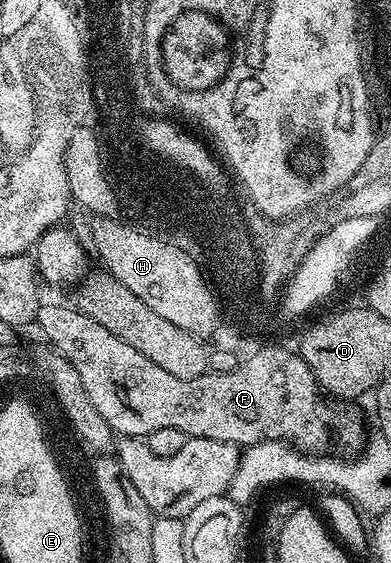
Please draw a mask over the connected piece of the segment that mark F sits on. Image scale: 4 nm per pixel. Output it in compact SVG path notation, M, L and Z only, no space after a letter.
M42 304L41 310L37 312L35 322L36 328L41 328L41 333L46 337L48 344L56 349L58 353L63 354L71 363L71 367L75 367L75 371L79 371L79 379L83 383L83 391L87 391L87 399L91 399L91 403L95 403L95 411L99 411L99 415L103 415L103 419L107 419L107 423L112 427L114 434L123 437L140 437L147 439L151 435L151 431L160 431L163 427L175 427L175 431L183 431L186 437L202 437L203 439L219 439L223 443L231 443L238 447L248 447L257 445L261 441L284 441L293 443L296 437L306 437L309 441L318 441L319 444L329 444L334 454L349 455L354 451L360 450L363 445L363 438L366 436L365 429L361 426L361 417L353 409L348 409L348 404L331 403L335 405L324 405L321 402L323 398L322 390L314 380L309 380L309 373L305 371L305 365L297 358L290 357L289 353L281 352L278 349L271 349L268 352L257 354L257 357L249 361L244 369L239 369L237 373L232 373L228 377L204 377L204 380L193 381L192 384L181 384L175 376L169 372L163 371L163 367L155 367L155 363L151 363L151 359L147 359L147 355L139 355L139 351L135 351L135 347L131 347L131 343L123 343L123 339L119 339L115 335L111 335L111 331L107 331L107 327L99 327L99 323L95 323L95 319L91 319L87 315L83 315L76 307L69 309L65 305L49 305Z

